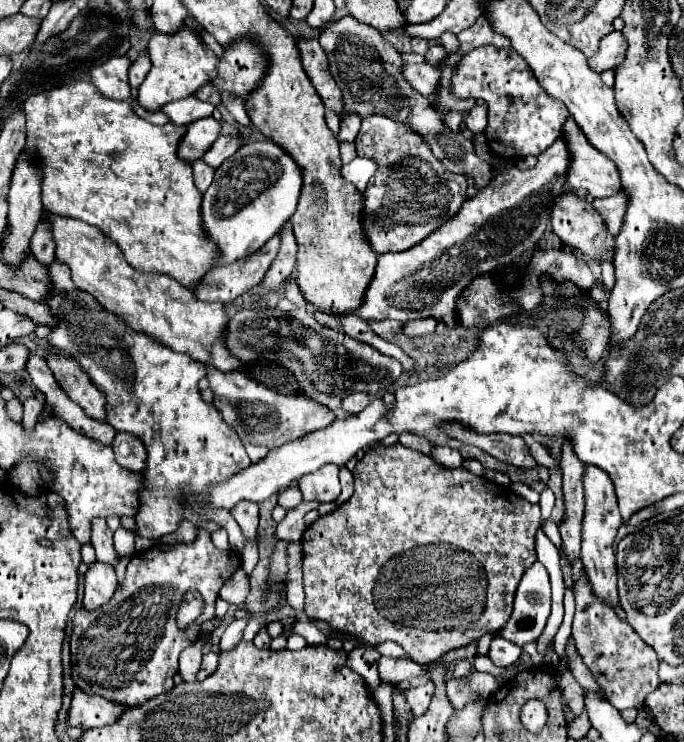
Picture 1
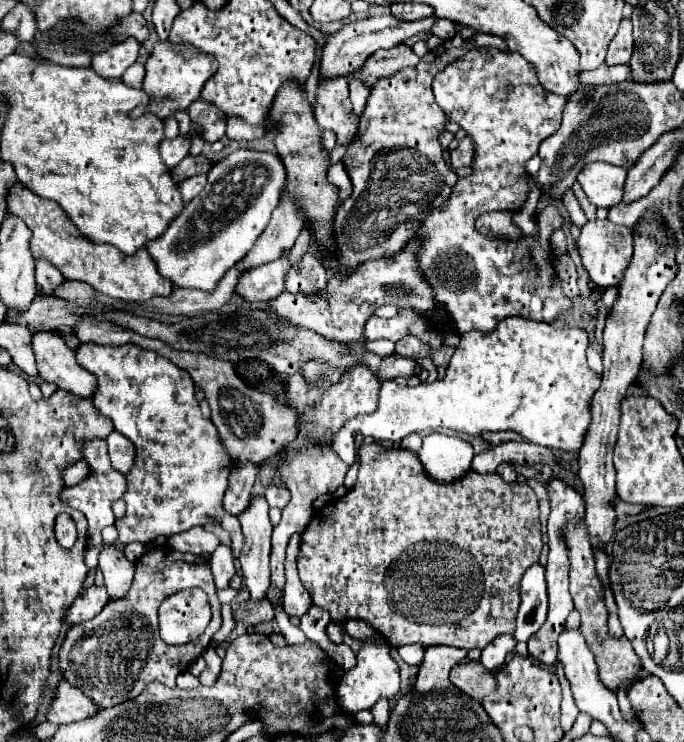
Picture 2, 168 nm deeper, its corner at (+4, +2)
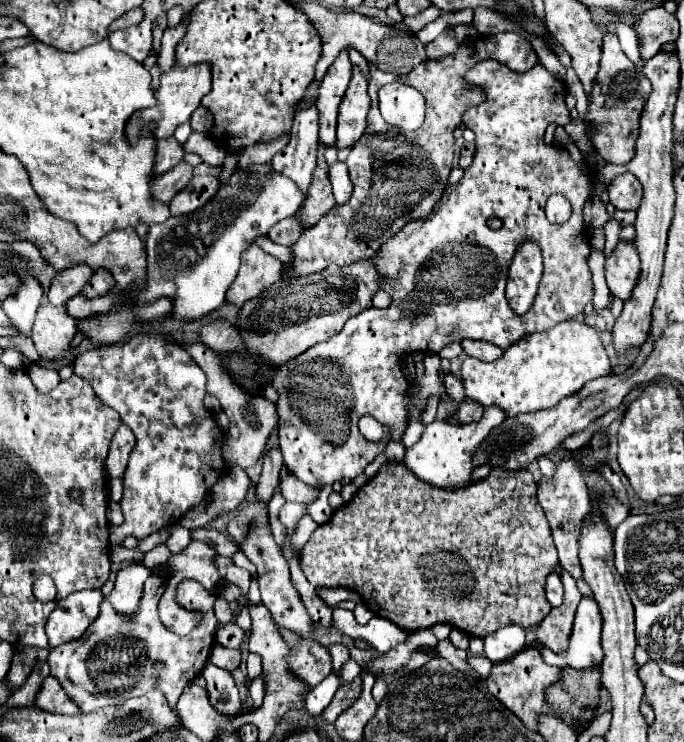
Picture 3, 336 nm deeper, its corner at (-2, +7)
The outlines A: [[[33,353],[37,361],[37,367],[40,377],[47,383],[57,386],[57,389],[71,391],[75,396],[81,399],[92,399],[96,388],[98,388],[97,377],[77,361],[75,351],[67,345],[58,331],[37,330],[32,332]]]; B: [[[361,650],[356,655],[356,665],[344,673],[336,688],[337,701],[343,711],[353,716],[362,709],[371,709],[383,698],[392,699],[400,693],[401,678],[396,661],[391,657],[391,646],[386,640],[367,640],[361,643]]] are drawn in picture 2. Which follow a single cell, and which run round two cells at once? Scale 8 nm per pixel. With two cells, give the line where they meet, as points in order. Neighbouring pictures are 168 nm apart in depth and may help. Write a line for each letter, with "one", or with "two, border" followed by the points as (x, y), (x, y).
A: one
B: one

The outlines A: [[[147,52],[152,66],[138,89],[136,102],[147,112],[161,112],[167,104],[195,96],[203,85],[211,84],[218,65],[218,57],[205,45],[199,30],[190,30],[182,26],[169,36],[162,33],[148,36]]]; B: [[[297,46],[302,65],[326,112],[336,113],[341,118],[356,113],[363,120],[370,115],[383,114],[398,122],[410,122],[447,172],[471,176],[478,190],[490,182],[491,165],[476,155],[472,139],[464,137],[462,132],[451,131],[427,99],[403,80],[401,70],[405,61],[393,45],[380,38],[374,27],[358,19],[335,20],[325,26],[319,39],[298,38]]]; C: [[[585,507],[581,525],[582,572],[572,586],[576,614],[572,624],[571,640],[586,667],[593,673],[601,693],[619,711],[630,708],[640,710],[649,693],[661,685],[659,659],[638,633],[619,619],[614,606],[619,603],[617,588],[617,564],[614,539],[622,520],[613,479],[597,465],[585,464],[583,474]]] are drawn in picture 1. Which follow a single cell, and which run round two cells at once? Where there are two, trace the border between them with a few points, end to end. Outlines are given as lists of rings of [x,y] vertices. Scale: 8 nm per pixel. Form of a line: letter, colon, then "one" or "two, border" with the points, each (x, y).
A: one
B: two, border (319, 39), (318, 42), (327, 57), (330, 74), (341, 91), (345, 113)
C: two, border (584, 569), (593, 592), (613, 606)

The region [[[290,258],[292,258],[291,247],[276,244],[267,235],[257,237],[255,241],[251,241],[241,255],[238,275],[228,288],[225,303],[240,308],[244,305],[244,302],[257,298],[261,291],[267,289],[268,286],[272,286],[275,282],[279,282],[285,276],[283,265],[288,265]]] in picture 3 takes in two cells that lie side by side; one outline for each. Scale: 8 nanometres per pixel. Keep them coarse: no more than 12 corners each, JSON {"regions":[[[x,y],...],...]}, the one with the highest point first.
{"regions":[[[267,235],[257,237],[259,248],[283,265],[292,258],[291,247],[272,242]],[[251,241],[225,303],[240,308],[279,282],[283,262]]]}

